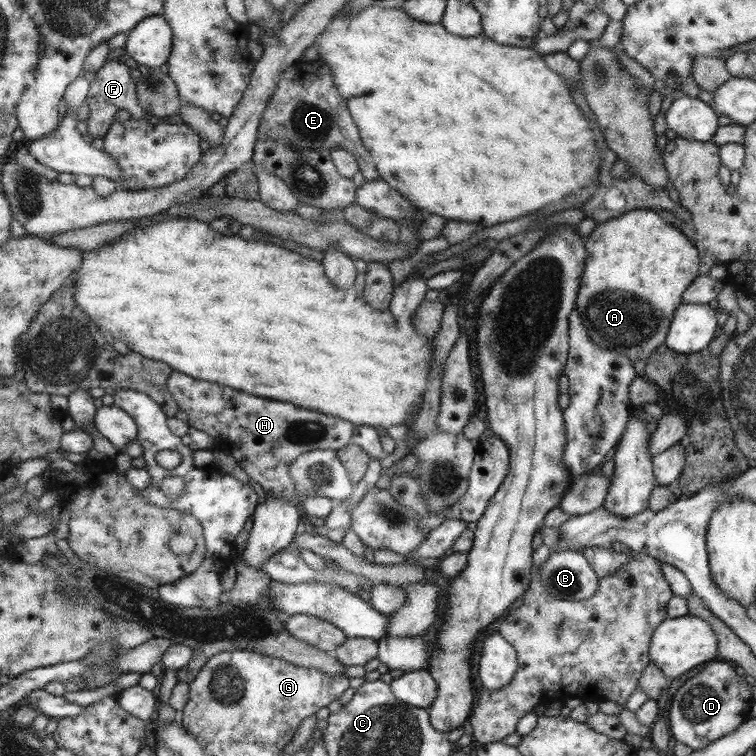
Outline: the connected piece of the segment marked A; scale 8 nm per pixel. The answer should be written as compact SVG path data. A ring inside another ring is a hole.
M629 210L619 218L598 223L583 239L588 256L575 309L580 312L589 336L596 345L627 355L631 362L645 360L656 346L664 344L668 326L681 304L684 290L700 274L698 250L681 232L659 218L657 211L652 210Z

